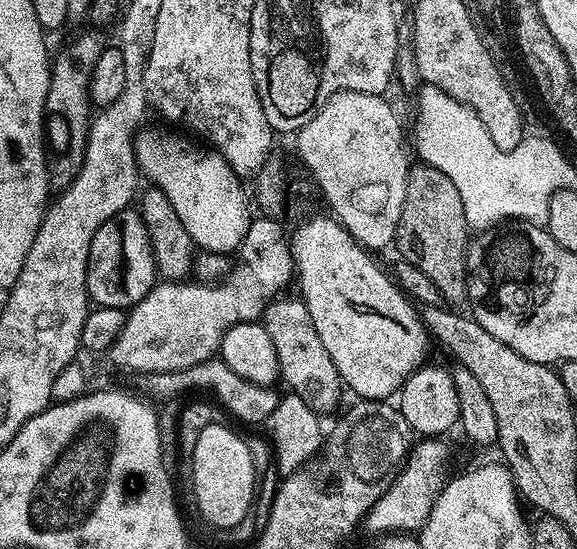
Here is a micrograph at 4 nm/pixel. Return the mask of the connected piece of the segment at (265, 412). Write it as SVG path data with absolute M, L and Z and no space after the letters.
M211 359L175 373L151 373L148 381L150 381L151 393L149 396L158 397L157 399L177 398L185 389L190 388L211 389L215 397L213 400L219 406L222 404L232 416L239 417L250 425L261 426L272 415L280 400L279 394L274 394L275 390L271 386L257 385L236 375L236 371L232 371L232 367L228 367L228 363L224 363L221 359Z

